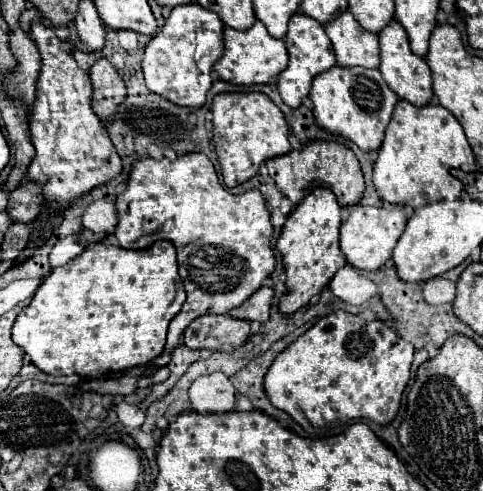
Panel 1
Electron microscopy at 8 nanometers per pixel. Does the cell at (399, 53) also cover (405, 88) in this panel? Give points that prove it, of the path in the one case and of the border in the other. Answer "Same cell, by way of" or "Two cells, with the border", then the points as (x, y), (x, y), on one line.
Same cell, by way of (408, 88)

